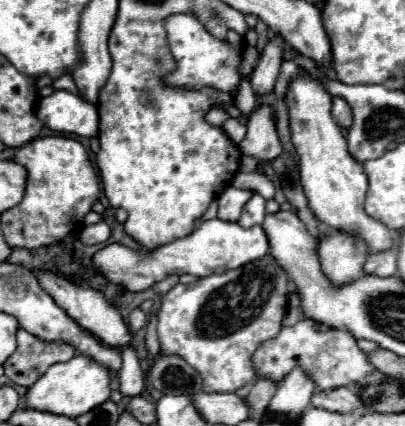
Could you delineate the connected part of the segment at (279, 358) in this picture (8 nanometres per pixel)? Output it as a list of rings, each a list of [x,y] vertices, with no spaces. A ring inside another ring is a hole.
[[[302,318],[294,326],[284,326],[276,338],[262,342],[252,358],[252,364],[258,378],[272,378],[272,382],[280,382],[294,368],[302,368],[308,378],[312,378],[316,392],[336,390],[340,386],[380,386],[388,380],[386,374],[380,374],[380,370],[376,370],[368,362],[368,356],[358,348],[356,338],[352,338],[348,330],[328,328],[326,332],[322,332],[320,324],[312,318]]]

